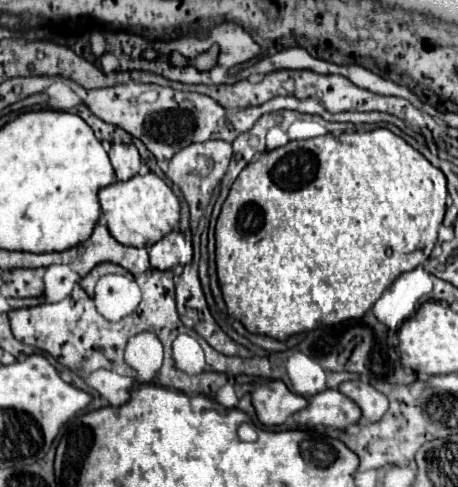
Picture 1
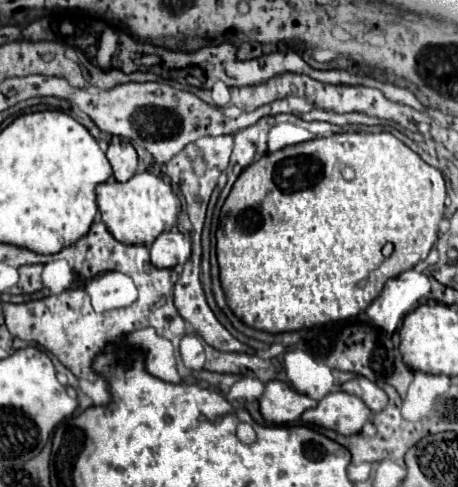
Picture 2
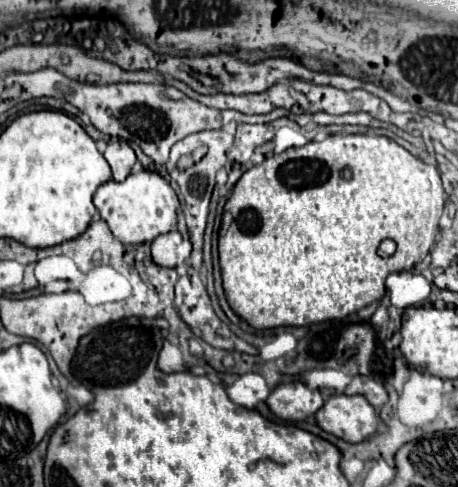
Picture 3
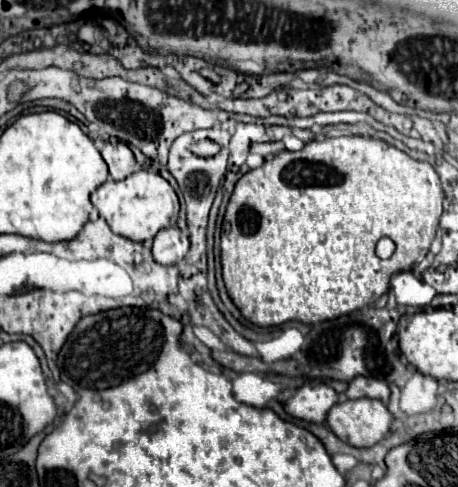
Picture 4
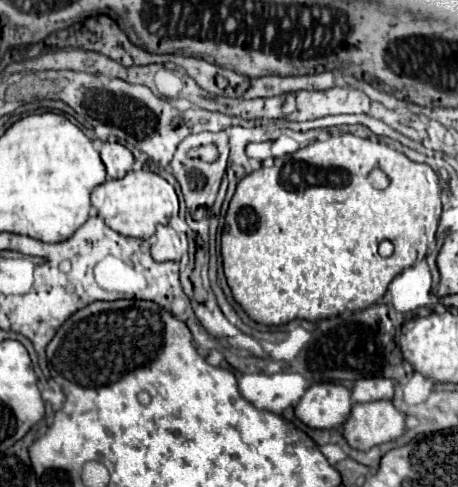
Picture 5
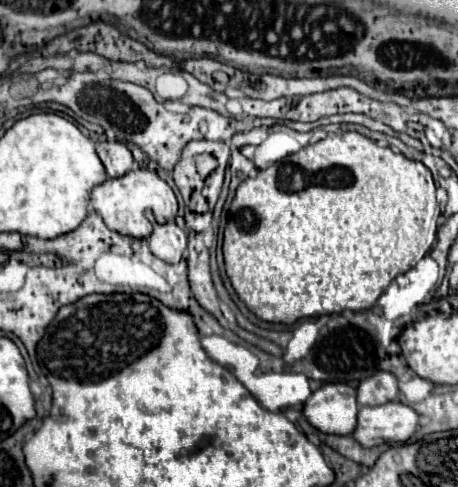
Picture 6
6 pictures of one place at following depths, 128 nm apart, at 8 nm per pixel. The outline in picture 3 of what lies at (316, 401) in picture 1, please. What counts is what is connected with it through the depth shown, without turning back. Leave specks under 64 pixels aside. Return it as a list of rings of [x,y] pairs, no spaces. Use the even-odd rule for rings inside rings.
[[[346,394],[330,396],[314,418],[324,432],[334,434],[346,442],[364,442],[376,432],[380,424],[378,412],[364,396]]]

